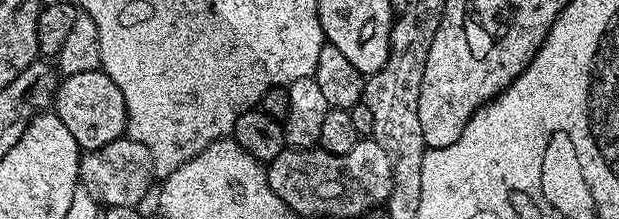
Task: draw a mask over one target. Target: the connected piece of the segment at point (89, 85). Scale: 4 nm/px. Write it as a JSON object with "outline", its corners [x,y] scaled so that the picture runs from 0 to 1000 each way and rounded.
{"outline":[[[160,320],[142,338],[123,338],[116,352],[116,374],[108,384],[113,388],[99,406],[90,521],[111,584],[118,584],[128,680],[139,694],[162,685],[174,667],[174,648],[199,635],[204,603],[200,429],[194,429],[194,393],[187,393],[187,374],[181,374],[181,356],[174,356],[171,329]]]}

